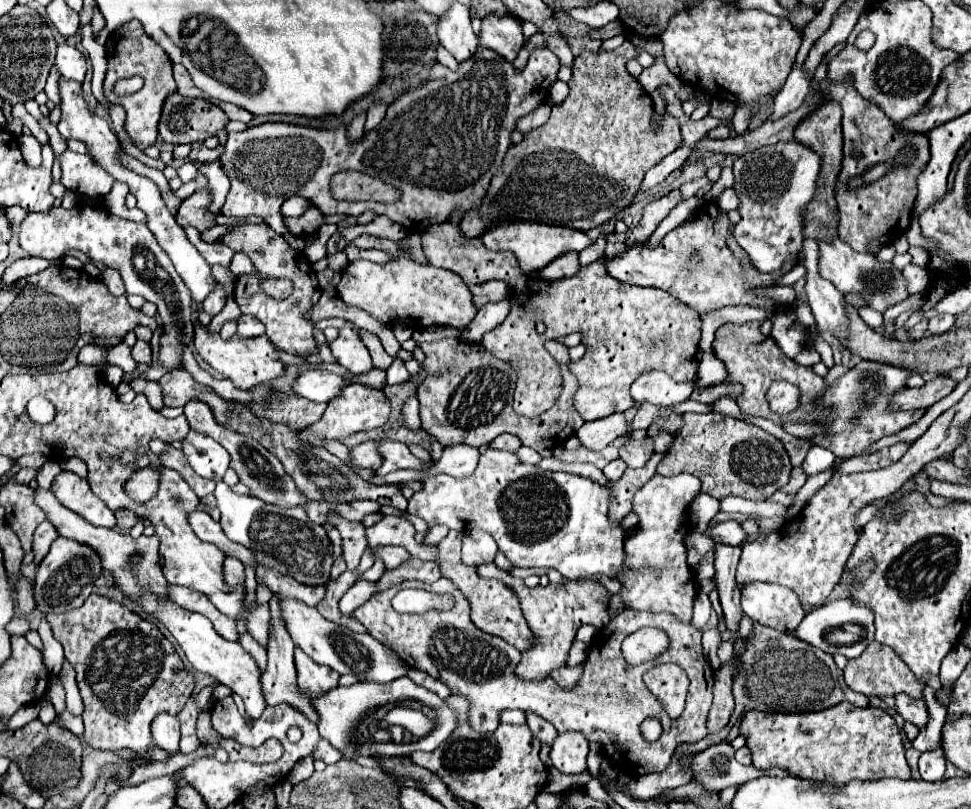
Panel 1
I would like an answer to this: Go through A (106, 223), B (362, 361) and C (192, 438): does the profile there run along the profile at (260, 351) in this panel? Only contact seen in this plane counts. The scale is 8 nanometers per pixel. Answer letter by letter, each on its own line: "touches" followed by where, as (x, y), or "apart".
A: touches (193, 331)
B: apart
C: apart

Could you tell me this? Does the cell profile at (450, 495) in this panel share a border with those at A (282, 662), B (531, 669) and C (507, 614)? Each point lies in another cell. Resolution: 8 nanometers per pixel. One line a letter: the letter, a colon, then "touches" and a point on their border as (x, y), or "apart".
A: apart
B: touches (578, 578)
C: touches (456, 530)

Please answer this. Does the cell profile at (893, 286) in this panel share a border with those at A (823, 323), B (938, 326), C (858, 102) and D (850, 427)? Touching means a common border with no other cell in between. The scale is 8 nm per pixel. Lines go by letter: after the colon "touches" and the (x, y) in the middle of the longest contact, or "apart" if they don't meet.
A: touches (823, 276)
B: apart
C: touches (853, 248)
D: apart

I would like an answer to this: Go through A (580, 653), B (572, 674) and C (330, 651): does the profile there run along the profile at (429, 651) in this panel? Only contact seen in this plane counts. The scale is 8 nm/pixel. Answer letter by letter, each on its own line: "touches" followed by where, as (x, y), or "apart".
A: touches (586, 655)
B: touches (572, 687)
C: touches (390, 648)

